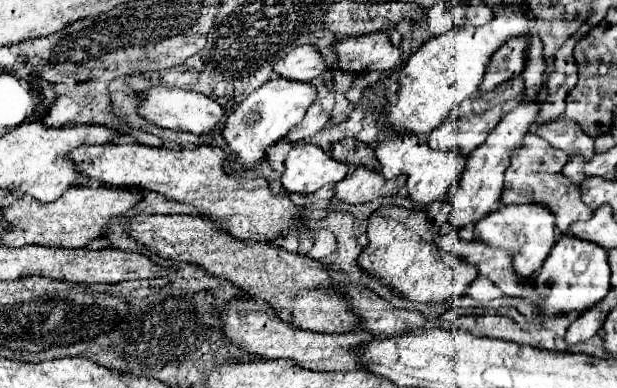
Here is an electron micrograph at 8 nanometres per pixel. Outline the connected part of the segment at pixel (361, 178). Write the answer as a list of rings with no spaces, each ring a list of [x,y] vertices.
[[[357,166],[345,180],[335,184],[335,198],[349,202],[349,204],[363,204],[371,202],[381,196],[393,196],[403,188],[407,182],[405,174],[399,174],[399,178],[387,180],[381,176],[381,172],[375,172],[367,166]]]

